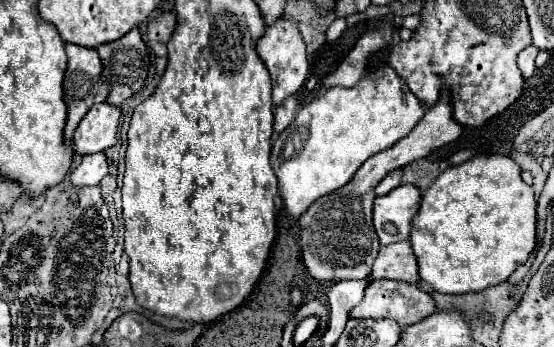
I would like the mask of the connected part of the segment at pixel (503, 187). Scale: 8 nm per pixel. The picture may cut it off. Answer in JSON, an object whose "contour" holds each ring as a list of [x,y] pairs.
{"contour":[[[492,154],[492,156],[474,156],[458,166],[446,168],[424,192],[422,192],[422,200],[420,200],[420,208],[416,212],[416,216],[412,218],[412,232],[410,232],[410,244],[412,250],[416,254],[418,260],[418,274],[420,278],[432,286],[432,290],[440,292],[440,294],[466,294],[466,292],[482,292],[490,286],[496,286],[504,280],[508,280],[508,276],[516,270],[518,264],[524,264],[526,258],[530,256],[530,252],[536,248],[536,200],[534,200],[534,192],[532,188],[520,178],[520,166],[504,154]]]}

